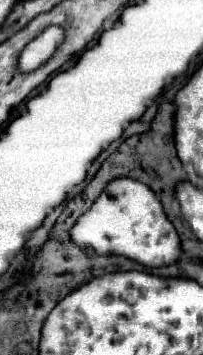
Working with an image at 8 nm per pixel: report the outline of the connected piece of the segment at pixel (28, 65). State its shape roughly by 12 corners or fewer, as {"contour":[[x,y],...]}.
{"contour":[[62,26],[44,28],[18,56],[20,74],[42,68],[64,42]]}

